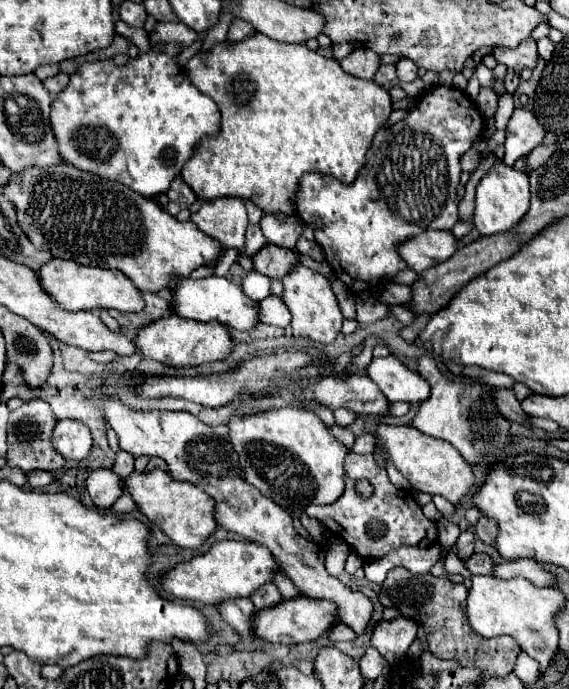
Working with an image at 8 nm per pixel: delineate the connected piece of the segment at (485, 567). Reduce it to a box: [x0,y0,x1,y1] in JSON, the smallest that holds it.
[467,554,495,574]

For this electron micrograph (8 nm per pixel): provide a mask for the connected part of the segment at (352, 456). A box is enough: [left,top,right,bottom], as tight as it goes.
[305,452,437,560]

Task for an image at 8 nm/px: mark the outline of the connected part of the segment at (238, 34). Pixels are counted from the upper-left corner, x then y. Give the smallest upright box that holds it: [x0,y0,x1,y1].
[227,20,253,40]

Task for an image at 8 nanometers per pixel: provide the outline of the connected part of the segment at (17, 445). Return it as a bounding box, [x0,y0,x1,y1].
[7,402,65,472]

